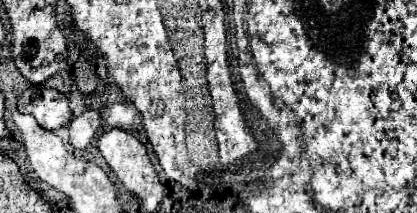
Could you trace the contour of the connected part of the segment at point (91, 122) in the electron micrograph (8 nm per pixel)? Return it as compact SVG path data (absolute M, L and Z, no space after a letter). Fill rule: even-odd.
M84 111L82 115L74 117L68 125L70 131L70 145L74 149L86 149L92 137L100 127L100 113L98 111Z

